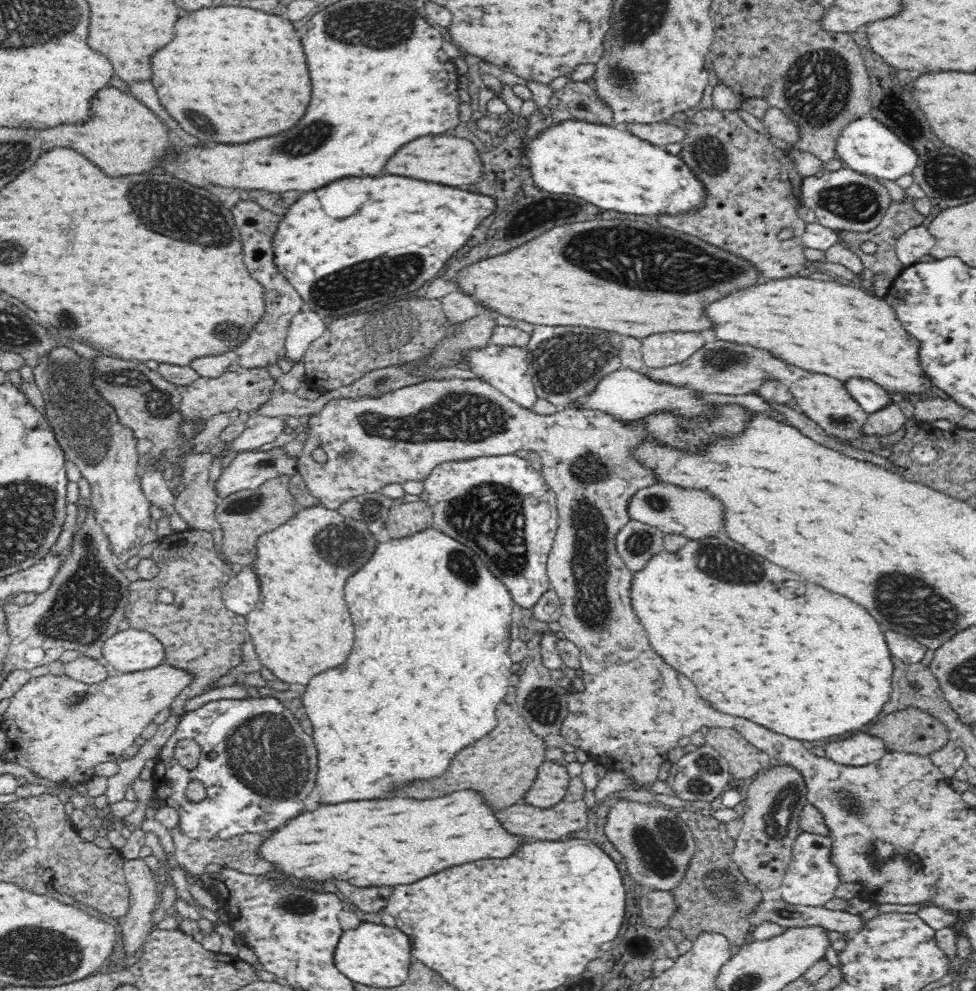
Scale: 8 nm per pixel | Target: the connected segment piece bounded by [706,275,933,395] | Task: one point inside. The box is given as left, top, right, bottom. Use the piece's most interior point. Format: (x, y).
(835, 330)

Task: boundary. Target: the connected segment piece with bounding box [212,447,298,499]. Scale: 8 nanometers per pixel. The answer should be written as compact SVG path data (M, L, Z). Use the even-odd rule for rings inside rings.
M274 447L268 451L241 451L221 470L213 489L219 498L261 487L267 480L297 472L297 458L288 457L283 448Z

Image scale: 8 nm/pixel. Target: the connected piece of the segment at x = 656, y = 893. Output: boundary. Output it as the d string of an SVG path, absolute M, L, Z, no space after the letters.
M652 889L641 896L640 908L647 926L668 931L670 917L674 916L677 906L670 891Z

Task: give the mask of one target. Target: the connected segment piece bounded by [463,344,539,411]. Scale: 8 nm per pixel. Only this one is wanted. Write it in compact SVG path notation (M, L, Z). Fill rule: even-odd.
M488 344L481 349L468 349L464 351L463 358L465 358L466 362L464 367L469 368L479 379L485 380L488 384L497 388L501 394L504 394L519 406L532 411L539 397L533 385L525 348Z

